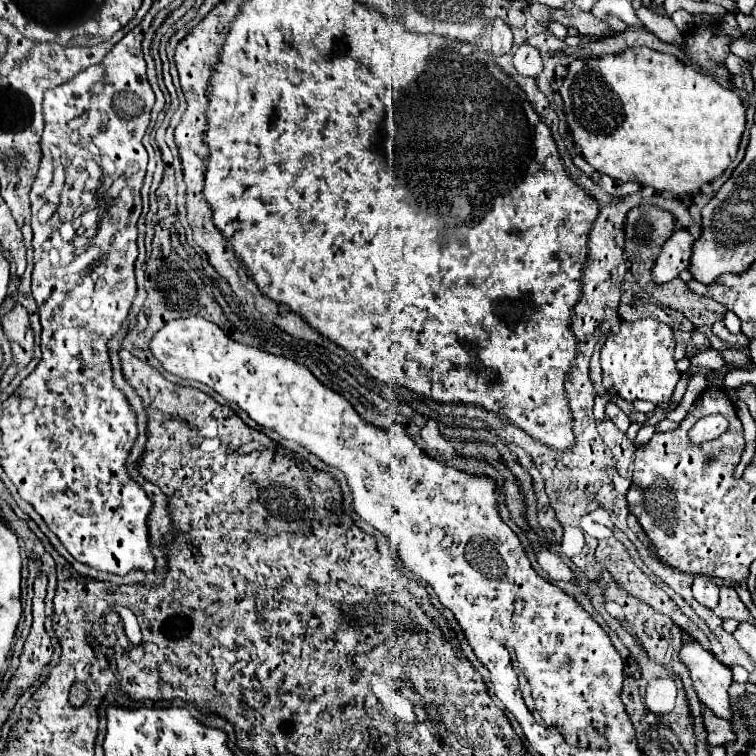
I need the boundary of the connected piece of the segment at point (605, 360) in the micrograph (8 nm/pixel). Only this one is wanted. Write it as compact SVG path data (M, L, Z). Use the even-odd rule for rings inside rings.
M656 318L622 322L620 332L610 334L600 350L602 372L612 378L612 386L624 400L650 400L654 404L666 404L680 378L674 362L674 346L672 328Z

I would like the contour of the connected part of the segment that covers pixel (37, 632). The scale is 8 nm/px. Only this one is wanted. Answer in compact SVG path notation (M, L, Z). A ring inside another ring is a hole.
M38 574L34 580L34 598L32 598L32 614L34 614L34 622L28 634L28 640L24 644L24 650L20 654L20 666L16 670L16 674L12 676L6 692L4 692L4 700L8 700L12 706L18 702L18 698L22 696L22 692L30 686L36 684L40 680L40 672L42 668L50 662L52 658L52 644L50 644L50 636L44 628L44 596L46 596L46 574Z

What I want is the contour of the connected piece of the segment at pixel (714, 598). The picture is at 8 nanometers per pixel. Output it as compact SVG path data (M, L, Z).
M696 576L694 578L694 584L692 584L692 592L694 592L694 598L704 604L706 608L716 608L718 604L718 584L714 584L710 578L706 576Z

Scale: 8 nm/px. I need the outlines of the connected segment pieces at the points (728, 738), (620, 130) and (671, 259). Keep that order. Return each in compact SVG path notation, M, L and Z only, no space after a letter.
M704 710L704 724L708 732L708 742L712 746L726 746L728 742L736 742L736 734L732 730L732 724L724 718L718 718L712 714L712 710Z
M628 48L616 56L574 60L568 66L560 96L572 138L590 166L616 180L638 182L672 194L692 194L720 178L736 158L746 122L746 108L734 90L688 68L672 54L648 48Z
M676 230L672 238L668 238L662 246L662 252L656 260L656 266L652 268L652 278L658 284L674 280L682 270L690 266L692 246L696 238L688 230Z

